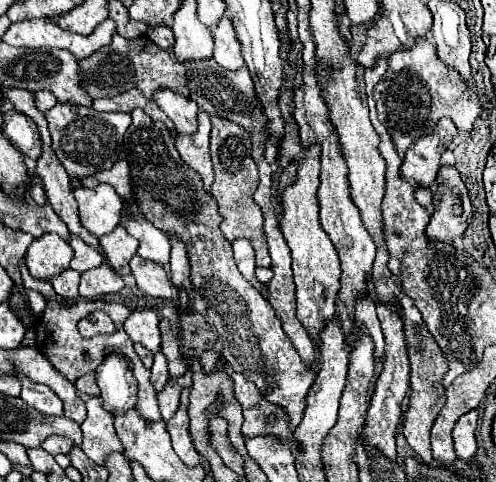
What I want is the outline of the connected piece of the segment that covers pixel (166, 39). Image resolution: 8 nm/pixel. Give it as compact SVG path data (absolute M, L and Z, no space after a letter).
M154 25L148 29L146 35L162 49L168 49L174 45L174 35L172 35L172 29L168 25Z

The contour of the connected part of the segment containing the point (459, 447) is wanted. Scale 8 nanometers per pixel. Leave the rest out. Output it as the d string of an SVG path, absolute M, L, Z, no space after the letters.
M476 411L464 413L464 415L458 419L458 423L456 423L454 431L452 431L454 451L456 451L456 457L458 457L458 459L468 461L468 459L476 453L476 437L474 437L476 421L478 421L478 413L476 413Z

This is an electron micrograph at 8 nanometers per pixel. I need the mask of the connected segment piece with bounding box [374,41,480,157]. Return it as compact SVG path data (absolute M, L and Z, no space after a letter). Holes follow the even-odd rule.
M418 41L412 49L404 49L390 55L388 71L376 85L374 99L378 119L392 135L400 157L406 155L406 149L410 149L410 145L418 137L424 137L426 133L434 131L434 123L438 123L438 119L450 117L460 131L470 131L480 115L480 105L476 99L472 99L472 93L462 81L462 77L454 69L442 65L434 45L424 41ZM432 111L438 111L436 121Z

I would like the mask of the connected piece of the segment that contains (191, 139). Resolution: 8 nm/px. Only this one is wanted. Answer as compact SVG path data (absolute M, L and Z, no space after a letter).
M200 111L196 133L192 133L192 135L176 133L174 135L180 157L186 161L188 167L192 167L194 171L200 173L206 191L210 189L210 185L214 181L214 165L210 159L210 129L212 129L212 123L210 123L208 113Z

